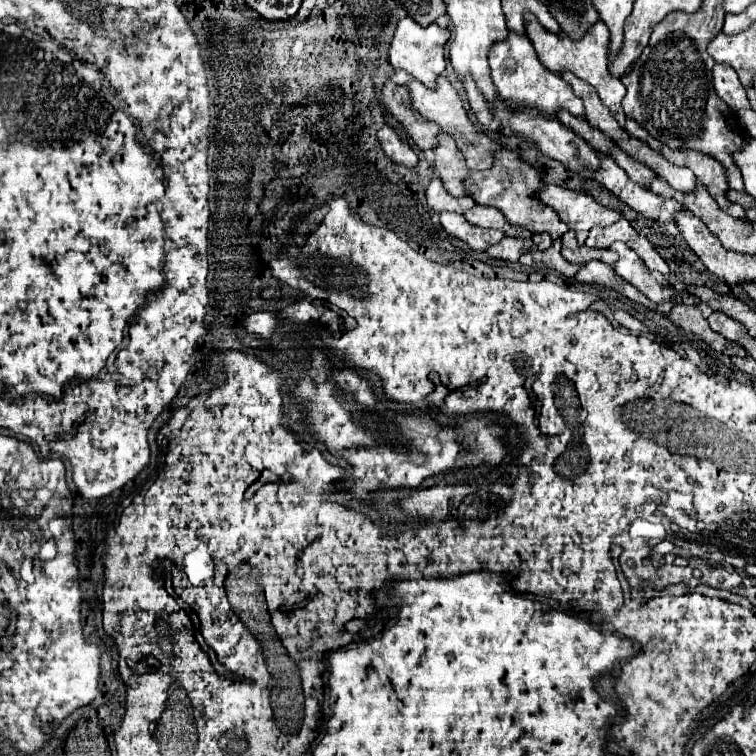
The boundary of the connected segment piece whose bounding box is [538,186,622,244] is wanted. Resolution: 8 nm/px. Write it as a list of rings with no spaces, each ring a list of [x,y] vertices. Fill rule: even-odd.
[[[544,186],[538,192],[538,198],[544,204],[552,206],[558,212],[560,220],[576,232],[578,244],[586,242],[588,232],[594,226],[610,226],[612,222],[618,222],[622,218],[620,212],[598,204],[590,194],[572,192],[562,186]]]

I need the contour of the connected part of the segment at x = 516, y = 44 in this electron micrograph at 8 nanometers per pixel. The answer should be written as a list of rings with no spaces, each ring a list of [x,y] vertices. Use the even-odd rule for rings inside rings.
[[[510,32],[506,40],[494,42],[488,52],[488,60],[490,60],[490,68],[492,68],[494,86],[506,102],[538,106],[542,110],[542,114],[546,114],[546,116],[556,116],[558,108],[568,108],[570,114],[574,114],[574,116],[584,114],[582,100],[578,96],[574,96],[570,84],[566,84],[558,74],[544,68],[544,64],[540,62],[540,58],[526,34]]]

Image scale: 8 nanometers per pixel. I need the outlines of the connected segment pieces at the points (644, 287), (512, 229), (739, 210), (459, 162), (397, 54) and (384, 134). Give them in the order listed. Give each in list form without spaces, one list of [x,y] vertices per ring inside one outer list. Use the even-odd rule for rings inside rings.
[[[614,242],[612,250],[620,254],[620,260],[614,264],[616,274],[622,276],[632,286],[636,286],[644,296],[648,296],[652,302],[676,302],[678,300],[668,280],[660,272],[648,270],[646,264],[638,258],[638,254],[630,246],[626,246],[624,242]]]
[[[474,204],[470,210],[464,212],[466,220],[474,226],[480,228],[498,228],[502,230],[506,236],[518,236],[518,238],[528,238],[532,232],[528,228],[520,228],[520,226],[512,226],[504,214],[500,210],[494,210],[492,206],[480,206]]]
[[[626,116],[626,132],[640,138],[640,140],[646,140],[654,150],[662,152],[670,162],[678,164],[678,166],[688,166],[694,176],[710,190],[710,194],[714,196],[716,204],[726,212],[726,214],[732,214],[734,218],[742,218],[746,216],[744,208],[730,202],[726,198],[726,190],[728,190],[728,178],[726,178],[726,168],[714,160],[712,156],[706,156],[706,154],[700,154],[696,150],[670,150],[668,146],[664,146],[662,142],[658,142],[656,138],[652,138],[634,118]]]
[[[440,134],[440,144],[436,146],[436,174],[442,178],[446,190],[454,196],[466,196],[466,186],[462,184],[470,174],[462,152],[456,148],[456,140],[450,134]]]
[[[404,18],[398,22],[394,40],[390,44],[390,64],[394,68],[402,68],[408,74],[412,74],[418,82],[422,82],[426,88],[434,90],[436,88],[436,78],[444,72],[446,68],[446,58],[444,58],[444,46],[450,40],[450,32],[442,30],[436,24],[430,24],[428,28],[420,26],[412,18]]]
[[[384,126],[378,132],[378,140],[380,140],[382,148],[386,150],[386,156],[394,158],[394,162],[402,162],[404,166],[416,166],[418,164],[416,152],[410,148],[408,142],[400,140],[400,136],[390,126]]]

